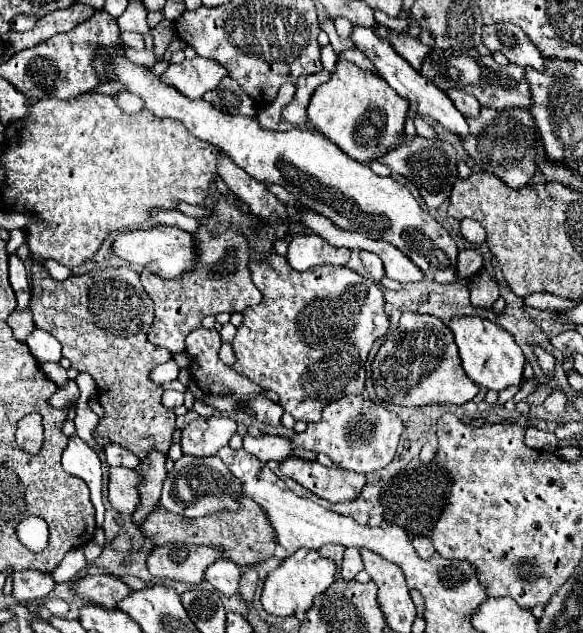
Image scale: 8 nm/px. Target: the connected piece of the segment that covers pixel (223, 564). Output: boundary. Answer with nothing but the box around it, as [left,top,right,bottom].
[205,559,239,597]

